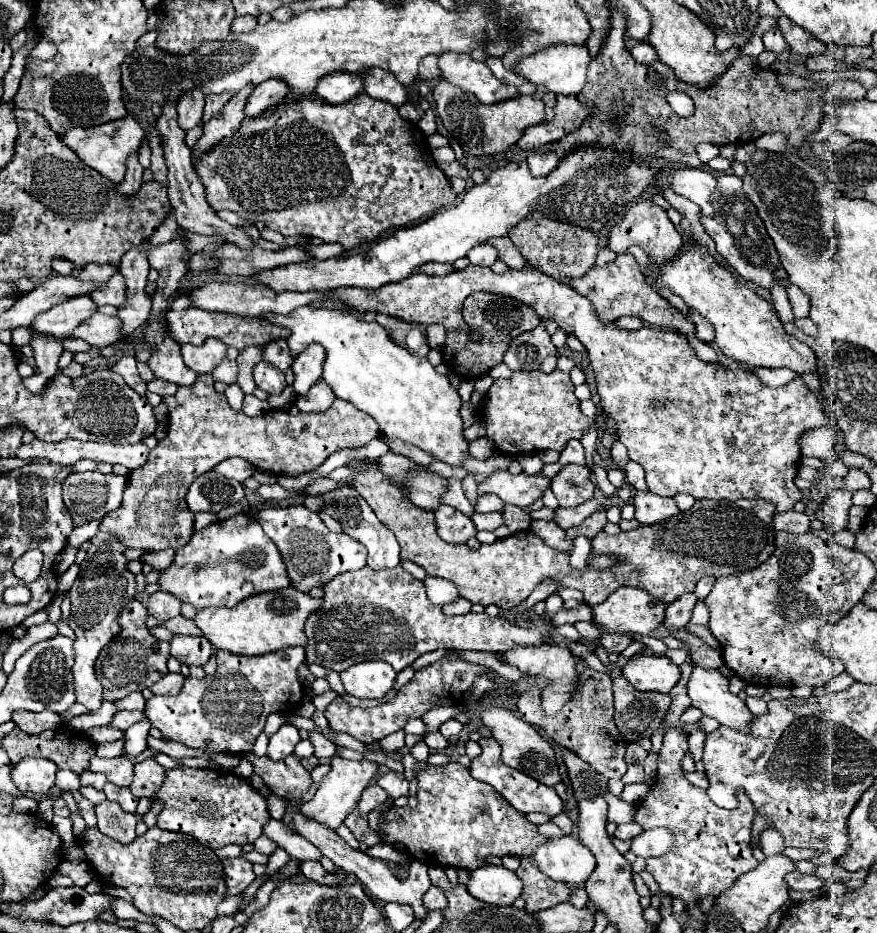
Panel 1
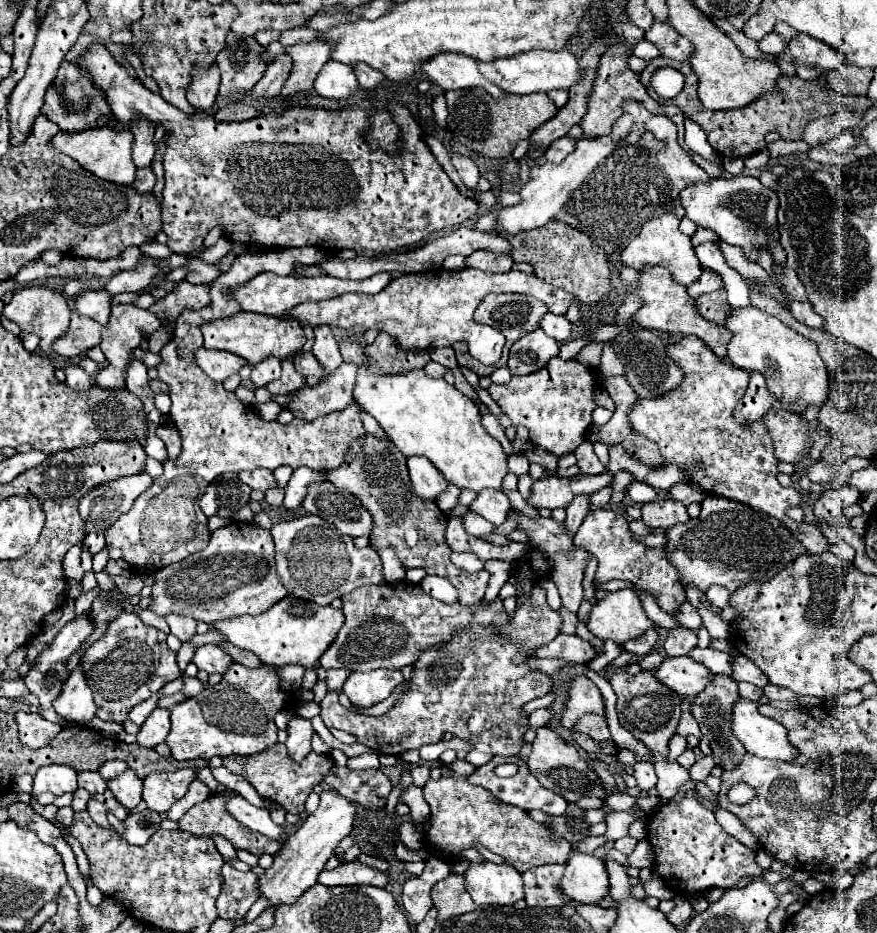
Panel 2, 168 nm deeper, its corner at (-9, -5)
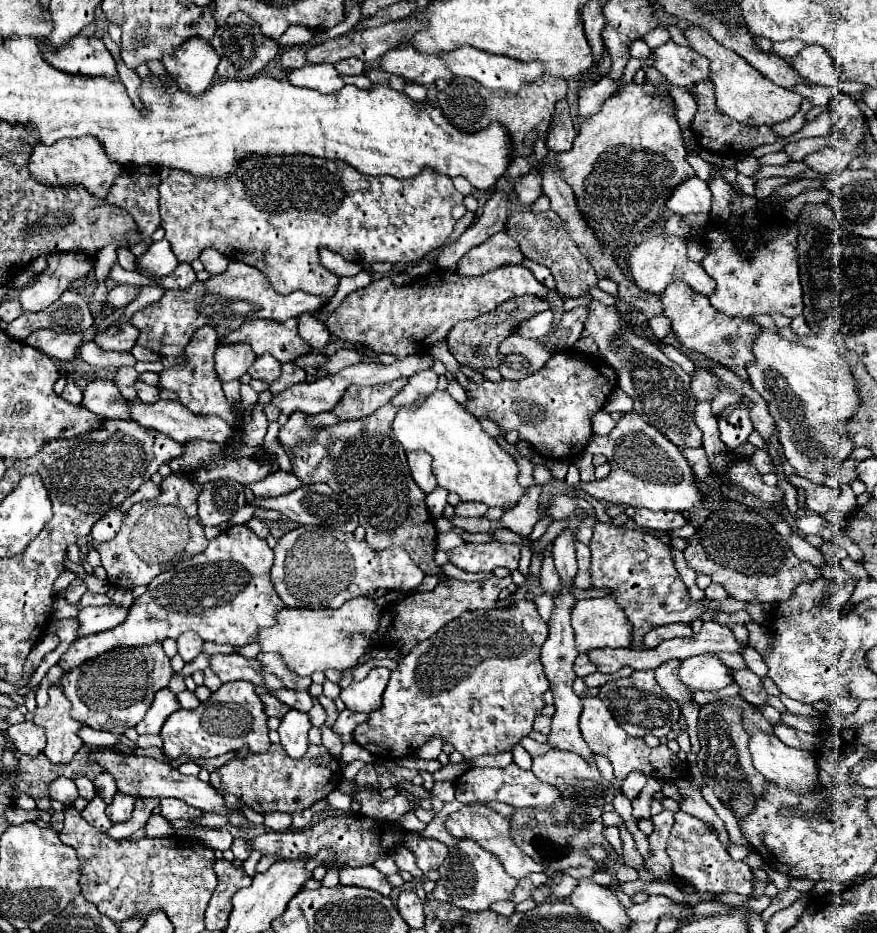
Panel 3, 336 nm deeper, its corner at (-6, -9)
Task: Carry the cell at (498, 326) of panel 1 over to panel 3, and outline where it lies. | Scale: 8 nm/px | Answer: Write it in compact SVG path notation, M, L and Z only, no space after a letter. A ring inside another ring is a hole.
M524 295L524 297L512 297L508 301L504 301L500 307L496 307L494 311L490 313L484 313L472 321L462 321L462 323L456 323L454 329L450 331L448 335L448 349L450 353L456 357L456 361L460 365L466 365L470 369L476 369L476 371L484 371L484 369L498 369L500 361L498 361L498 345L510 337L524 321L532 319L534 315L542 313L550 309L550 303L546 299L538 299L538 297L530 297L530 295ZM480 345L484 351L486 351L486 359L478 359L474 355L474 347Z

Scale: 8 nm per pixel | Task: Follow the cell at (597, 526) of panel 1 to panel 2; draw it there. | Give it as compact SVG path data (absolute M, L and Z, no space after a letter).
M593 509L583 525L579 527L573 543L577 547L587 549L599 559L599 569L595 575L597 583L605 583L611 579L623 579L629 581L643 591L651 593L657 601L657 605L665 613L675 613L681 609L681 605L687 601L685 589L681 587L681 577L677 575L677 569L669 563L669 557L665 555L665 547L647 547L631 537L629 521L611 509Z

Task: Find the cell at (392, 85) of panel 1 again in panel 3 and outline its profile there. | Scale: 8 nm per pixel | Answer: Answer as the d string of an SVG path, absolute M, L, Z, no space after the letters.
M344 59L342 63L334 65L340 75L362 75L364 73L364 63L360 59Z

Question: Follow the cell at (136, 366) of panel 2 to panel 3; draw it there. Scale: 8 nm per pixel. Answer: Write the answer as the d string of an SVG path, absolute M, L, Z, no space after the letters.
M120 367L116 377L114 377L114 383L118 383L118 389L122 391L122 395L126 395L126 399L134 399L138 401L138 395L136 395L136 389L134 389L134 383L138 379L138 373L134 367Z

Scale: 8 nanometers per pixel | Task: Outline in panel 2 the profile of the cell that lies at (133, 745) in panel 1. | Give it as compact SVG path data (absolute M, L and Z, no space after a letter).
M157 707L141 725L141 731L137 733L139 745L153 749L157 743L163 743L169 735L169 711Z

